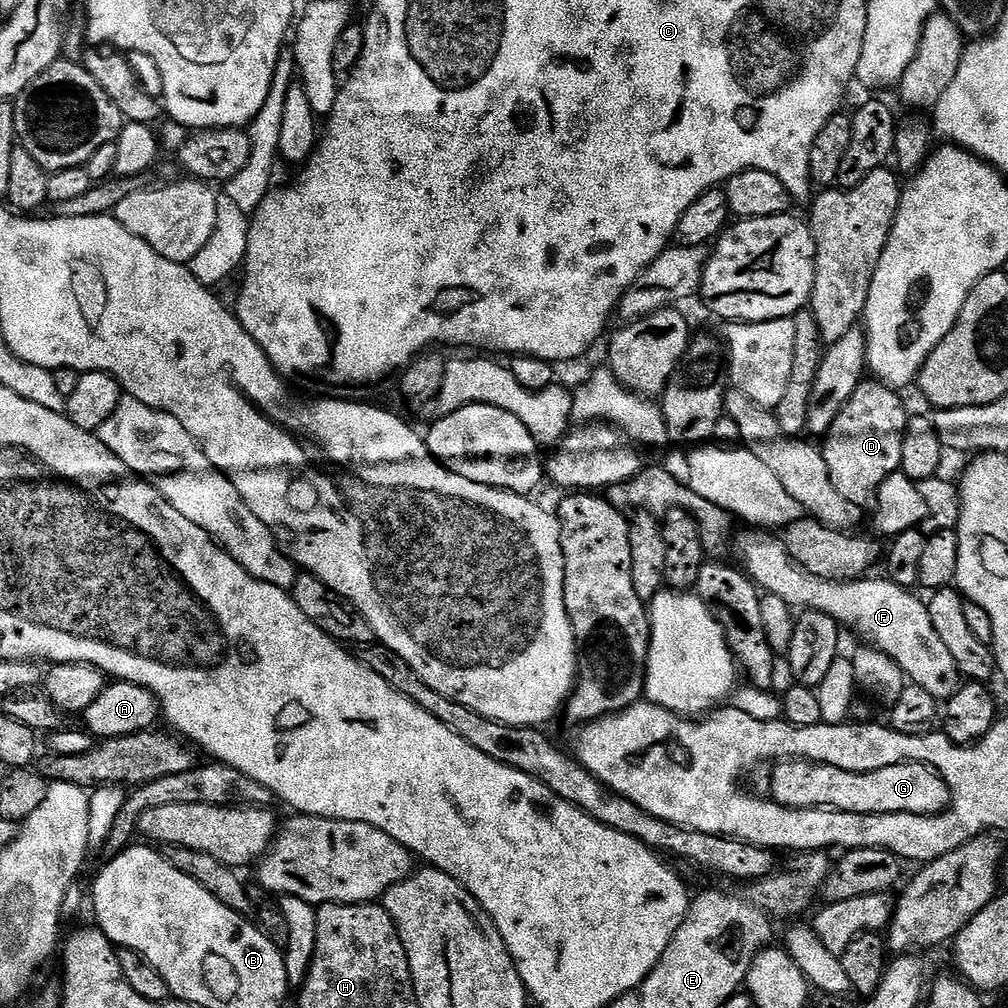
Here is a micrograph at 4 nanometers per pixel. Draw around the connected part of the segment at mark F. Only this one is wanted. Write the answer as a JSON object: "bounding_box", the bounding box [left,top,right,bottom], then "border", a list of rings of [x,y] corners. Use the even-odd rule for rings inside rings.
{"bounding_box":[734,530,962,702],"border":[[[751,530],[752,532],[744,532],[735,537],[734,540],[734,552],[736,548],[736,556],[741,560],[739,563],[742,565],[743,571],[746,573],[749,580],[752,581],[753,584],[759,586],[765,593],[770,595],[777,595],[778,598],[782,598],[784,602],[786,602],[792,610],[807,610],[809,612],[821,612],[822,614],[826,614],[830,618],[834,618],[836,623],[843,626],[845,629],[853,628],[854,631],[857,632],[860,636],[865,636],[867,643],[869,645],[875,646],[881,652],[884,652],[885,655],[890,657],[896,664],[901,668],[904,672],[905,677],[909,681],[912,680],[917,684],[918,687],[921,688],[922,691],[925,692],[928,696],[933,696],[934,699],[940,700],[940,702],[947,702],[954,693],[960,689],[962,683],[962,677],[960,675],[960,671],[958,670],[958,666],[954,662],[953,656],[950,654],[950,649],[945,646],[942,642],[942,638],[938,638],[938,630],[934,630],[934,622],[930,622],[930,614],[928,613],[927,603],[923,599],[919,600],[918,597],[912,596],[913,594],[909,589],[903,588],[902,586],[898,586],[894,581],[889,580],[887,578],[881,578],[881,580],[872,580],[873,578],[861,578],[859,580],[827,580],[826,578],[818,578],[814,574],[810,574],[805,570],[805,568],[796,563],[795,560],[792,559],[792,556],[786,549],[784,548],[783,541],[776,537],[775,535],[769,534],[764,530]]]}

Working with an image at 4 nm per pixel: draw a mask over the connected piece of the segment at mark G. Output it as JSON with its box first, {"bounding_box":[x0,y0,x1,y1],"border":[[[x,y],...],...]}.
{"bounding_box":[769,760,952,816],"border":[[[806,760],[779,761],[769,773],[773,783],[772,794],[776,792],[776,780],[788,788],[784,796],[792,796],[792,800],[781,800],[780,805],[797,806],[799,809],[827,808],[829,811],[858,814],[859,816],[884,816],[887,813],[910,813],[915,816],[937,816],[945,813],[951,805],[952,795],[947,782],[939,773],[925,764],[916,761],[886,766],[880,770],[868,772],[852,772],[825,764],[815,764]]]}

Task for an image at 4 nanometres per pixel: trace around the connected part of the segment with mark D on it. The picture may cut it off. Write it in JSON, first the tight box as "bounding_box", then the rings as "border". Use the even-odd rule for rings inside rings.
{"bounding_box":[823,382,910,506],"border":[[[861,382],[846,406],[834,418],[828,435],[823,437],[824,461],[830,470],[834,490],[842,494],[853,506],[860,506],[873,499],[888,475],[900,471],[902,442],[908,429],[910,412],[900,401],[901,393],[887,384]]]}

